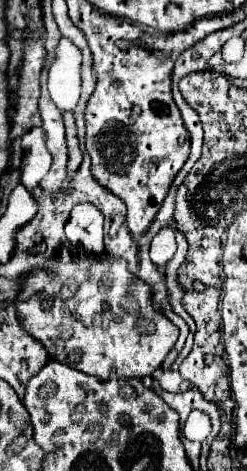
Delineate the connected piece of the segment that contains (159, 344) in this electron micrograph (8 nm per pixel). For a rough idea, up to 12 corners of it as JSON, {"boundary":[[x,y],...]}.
{"boundary":[[72,253],[16,307],[52,359],[152,375],[178,339],[124,261]]}

